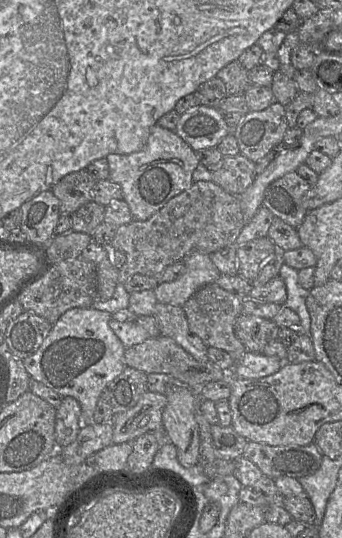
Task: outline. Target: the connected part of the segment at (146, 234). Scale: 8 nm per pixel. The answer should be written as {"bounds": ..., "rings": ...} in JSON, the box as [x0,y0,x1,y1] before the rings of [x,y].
{"bounds":[109,181,245,284],"rings":[[[213,181],[193,183],[188,190],[172,198],[149,219],[133,220],[117,228],[109,249],[118,250],[126,256],[126,263],[119,269],[118,283],[124,284],[135,274],[158,278],[160,283],[164,270],[170,265],[182,262],[188,255],[194,252],[211,255],[220,249],[235,245],[244,226],[245,219],[239,196],[227,193]]]}

